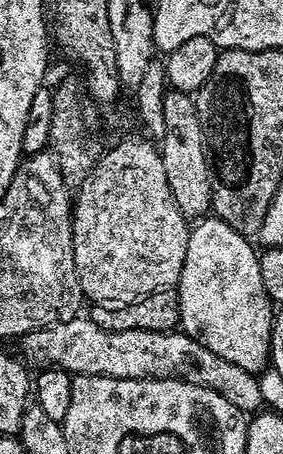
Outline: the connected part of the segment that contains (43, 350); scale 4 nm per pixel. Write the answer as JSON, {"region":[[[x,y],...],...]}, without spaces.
{"region":[[[72,315],[24,334],[18,345],[19,352],[36,367],[59,367],[73,375],[118,379],[178,377],[195,385],[210,387],[246,415],[255,415],[265,408],[264,393],[260,390],[261,378],[257,374],[242,371],[242,367],[235,363],[226,363],[226,359],[214,355],[214,351],[202,347],[202,343],[190,339],[182,331],[110,331],[98,327],[98,323],[87,316]]]}

